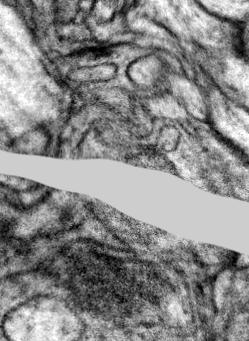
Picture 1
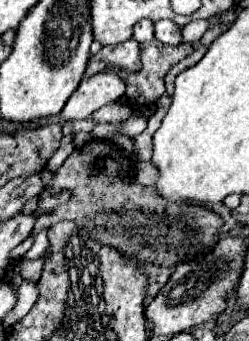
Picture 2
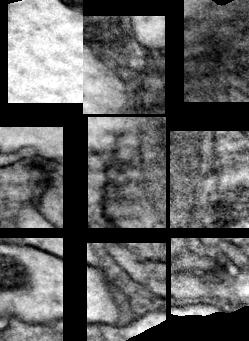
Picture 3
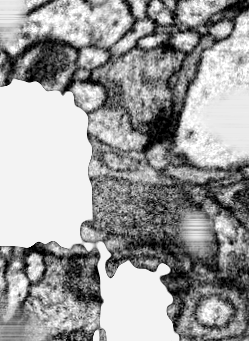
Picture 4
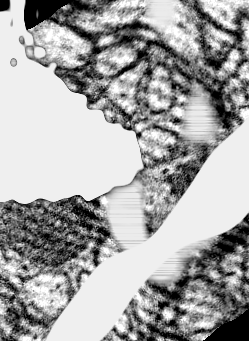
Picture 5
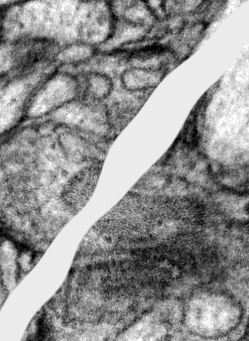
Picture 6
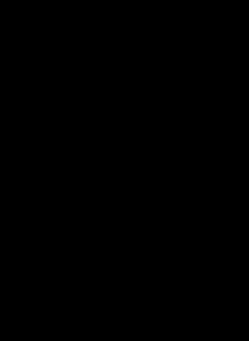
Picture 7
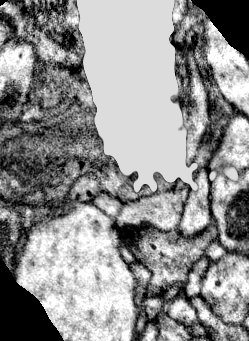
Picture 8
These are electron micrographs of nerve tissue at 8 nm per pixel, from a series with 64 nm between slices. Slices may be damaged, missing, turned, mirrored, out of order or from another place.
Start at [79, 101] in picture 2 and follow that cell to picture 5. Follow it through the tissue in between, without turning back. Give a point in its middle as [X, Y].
[113, 61]

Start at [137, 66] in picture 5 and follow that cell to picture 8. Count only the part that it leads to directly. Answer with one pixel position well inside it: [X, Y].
[163, 210]

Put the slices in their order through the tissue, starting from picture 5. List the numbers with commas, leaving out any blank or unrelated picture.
5, 1, 6, 4, 8, 3, 2

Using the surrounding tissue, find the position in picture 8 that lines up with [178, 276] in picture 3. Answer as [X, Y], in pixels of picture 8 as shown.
[188, 89]

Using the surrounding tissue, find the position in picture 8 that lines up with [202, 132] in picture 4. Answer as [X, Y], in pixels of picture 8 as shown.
[87, 252]

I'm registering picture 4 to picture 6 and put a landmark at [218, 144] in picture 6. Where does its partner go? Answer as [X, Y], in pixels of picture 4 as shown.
[198, 143]

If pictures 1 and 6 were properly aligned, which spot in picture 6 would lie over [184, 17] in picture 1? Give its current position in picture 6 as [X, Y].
[55, 21]

